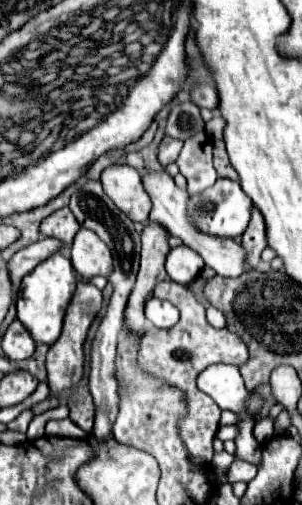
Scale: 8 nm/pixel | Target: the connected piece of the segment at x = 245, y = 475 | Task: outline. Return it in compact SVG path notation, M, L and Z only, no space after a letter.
M235 457L235 461L229 465L229 469L225 473L225 479L229 483L237 483L237 481L249 483L255 475L257 475L257 467L253 467L247 461L239 461L239 457Z

